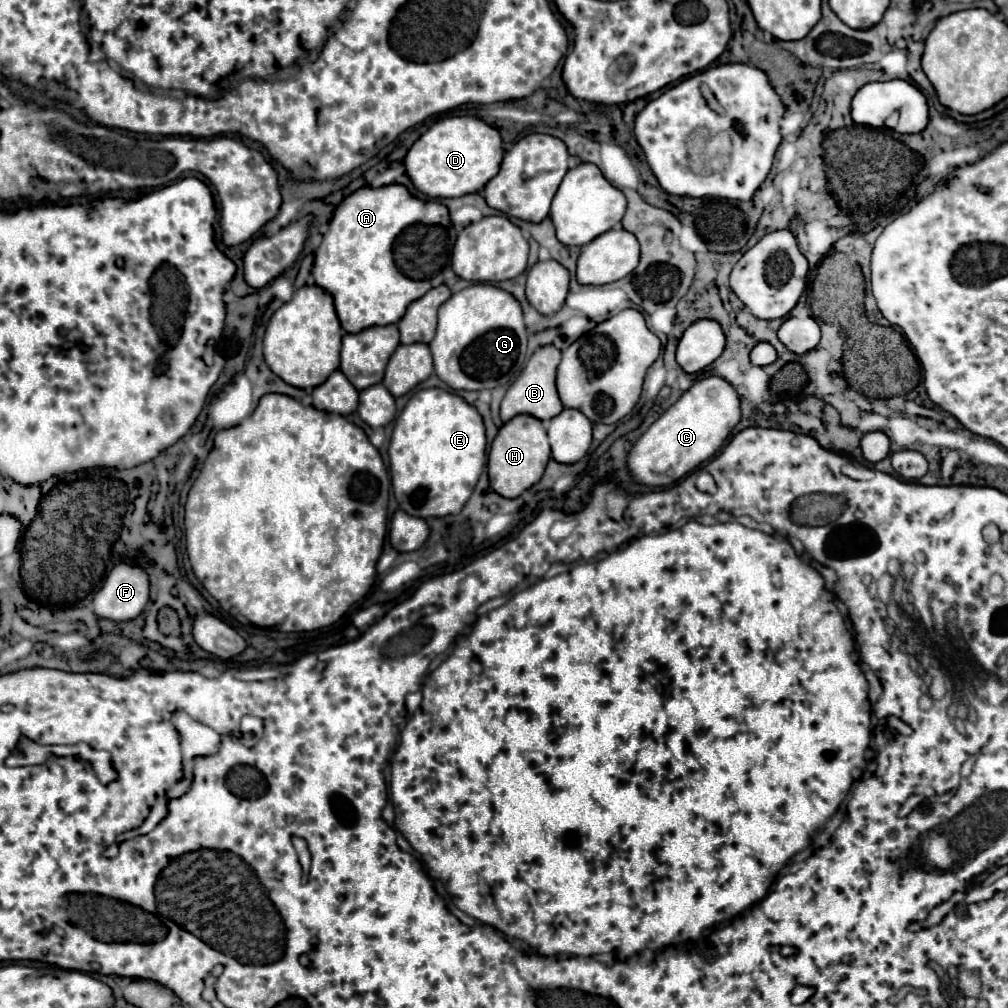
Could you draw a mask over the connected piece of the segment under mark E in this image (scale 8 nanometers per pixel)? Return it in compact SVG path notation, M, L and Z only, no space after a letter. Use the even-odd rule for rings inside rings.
M423 388L413 394L395 420L389 444L393 494L411 516L459 514L475 490L485 466L485 426L475 406L443 388Z

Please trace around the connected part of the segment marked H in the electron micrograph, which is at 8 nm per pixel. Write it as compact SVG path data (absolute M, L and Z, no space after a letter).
M527 414L511 418L499 428L499 434L489 450L487 468L489 468L491 488L505 498L517 498L519 494L529 490L535 482L539 482L549 458L551 458L551 446L541 420Z

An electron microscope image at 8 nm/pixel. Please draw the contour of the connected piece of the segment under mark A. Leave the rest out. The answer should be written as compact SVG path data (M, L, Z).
M387 184L381 188L363 186L347 196L335 208L313 264L315 284L333 296L335 312L343 330L355 334L369 326L395 324L403 318L413 300L439 286L443 282L443 270L449 266L449 230L451 218L447 206L437 200L415 198L403 184Z

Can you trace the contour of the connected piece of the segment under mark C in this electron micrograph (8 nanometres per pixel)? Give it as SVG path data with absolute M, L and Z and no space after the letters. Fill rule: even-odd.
M707 376L695 382L683 396L655 420L629 452L633 478L647 486L669 486L711 460L741 420L741 398L721 376Z

